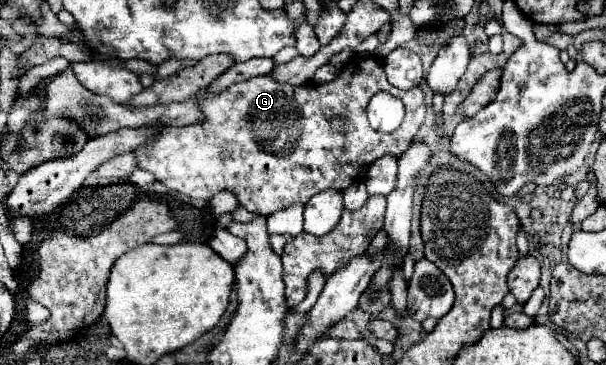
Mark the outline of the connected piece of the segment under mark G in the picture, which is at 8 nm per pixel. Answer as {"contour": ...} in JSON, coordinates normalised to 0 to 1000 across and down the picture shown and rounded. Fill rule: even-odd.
{"contour":[[[591,151],[581,162],[591,162],[591,173],[587,167],[571,173],[561,189],[558,211],[545,227],[479,233],[479,227],[455,227],[449,205],[426,205],[386,227],[366,255],[347,255],[333,244],[323,271],[323,288],[337,321],[307,348],[264,348],[261,359],[254,359],[241,381],[241,392],[234,392],[218,414],[228,441],[228,463],[251,474],[257,496],[267,501],[271,512],[310,534],[317,545],[350,545],[356,529],[380,518],[393,534],[393,556],[399,567],[406,567],[409,578],[422,578],[429,589],[449,589],[452,578],[462,578],[488,551],[508,556],[508,545],[525,523],[574,518],[587,496],[591,458],[597,447],[611,452],[614,441],[640,419],[657,430],[673,403],[677,381],[683,381],[686,359],[700,332],[700,304],[703,304],[700,260],[693,238],[660,249],[637,222],[634,184],[620,156]],[[624,249],[640,249],[653,260],[657,271],[663,271],[670,293],[670,321],[660,353],[647,364],[617,359],[604,337],[604,288],[611,266]],[[548,315],[564,315],[578,326],[578,348],[571,353],[571,364],[558,364],[545,353],[541,326]]]}

